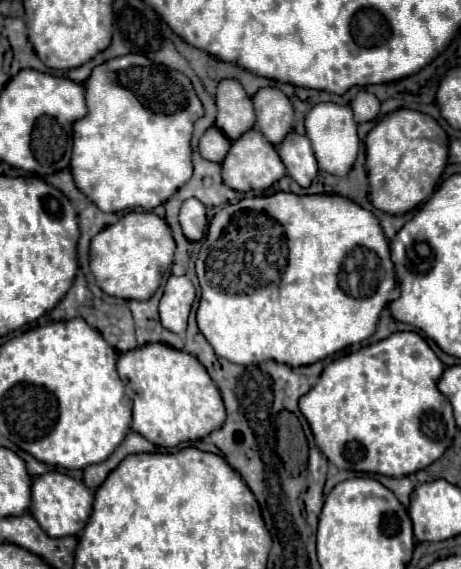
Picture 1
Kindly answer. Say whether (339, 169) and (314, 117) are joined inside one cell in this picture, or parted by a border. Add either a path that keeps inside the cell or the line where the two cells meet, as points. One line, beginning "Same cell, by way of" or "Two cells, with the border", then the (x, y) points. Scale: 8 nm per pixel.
Same cell, by way of (331, 144)

